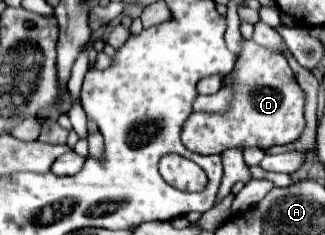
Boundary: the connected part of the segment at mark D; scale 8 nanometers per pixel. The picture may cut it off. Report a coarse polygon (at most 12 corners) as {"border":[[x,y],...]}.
{"border":[[245,40],[227,114],[195,112],[191,152],[289,144],[305,92],[283,54]]}

